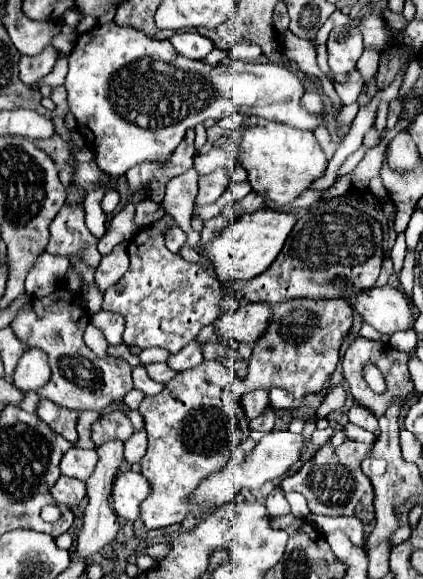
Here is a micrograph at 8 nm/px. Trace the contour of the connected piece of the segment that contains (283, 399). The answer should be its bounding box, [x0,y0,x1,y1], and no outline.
[269,388,293,410]

